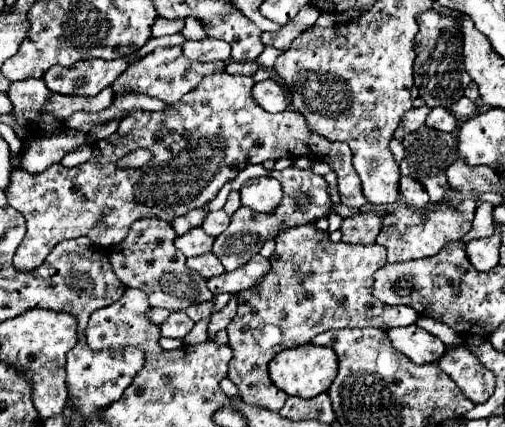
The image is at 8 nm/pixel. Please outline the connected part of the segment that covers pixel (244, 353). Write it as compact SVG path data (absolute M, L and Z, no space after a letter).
M301 225L291 231L283 231L275 239L277 249L271 255L273 269L249 291L241 291L237 295L239 299L239 311L235 319L229 323L229 343L233 349L233 359L229 363L229 379L239 387L239 397L245 403L265 407L269 411L279 411L287 395L279 391L271 379L269 379L269 361L281 353L283 349L293 349L299 345L311 343L311 339L319 333L331 331L331 329L343 329L343 327L379 327L383 331L389 331L393 327L413 325L419 315L405 305L385 305L379 303L371 295L371 283L373 275L379 267L385 265L385 251L379 245L349 245L349 243L333 243L329 239L329 233L319 231L315 225Z

